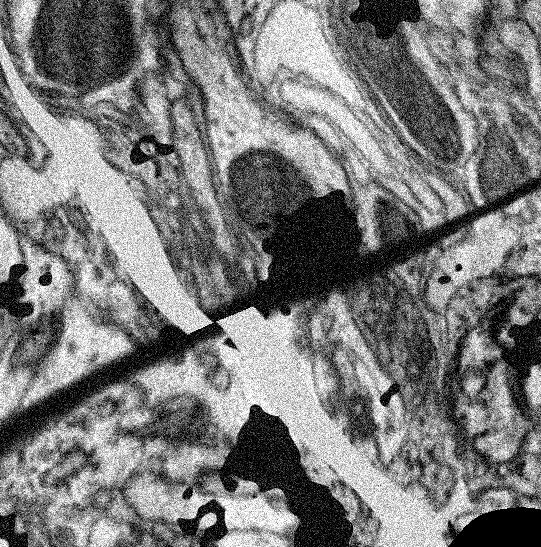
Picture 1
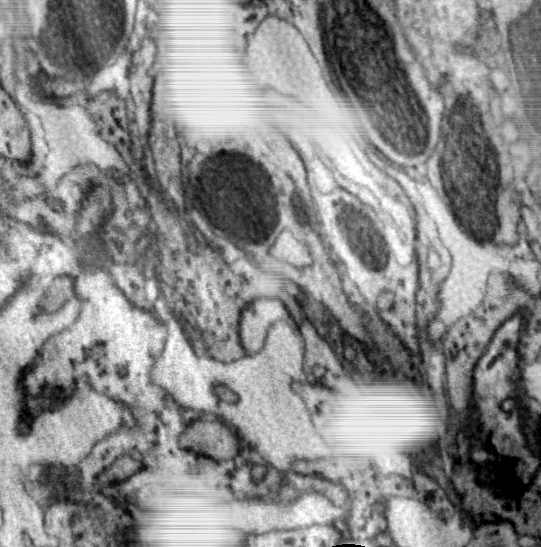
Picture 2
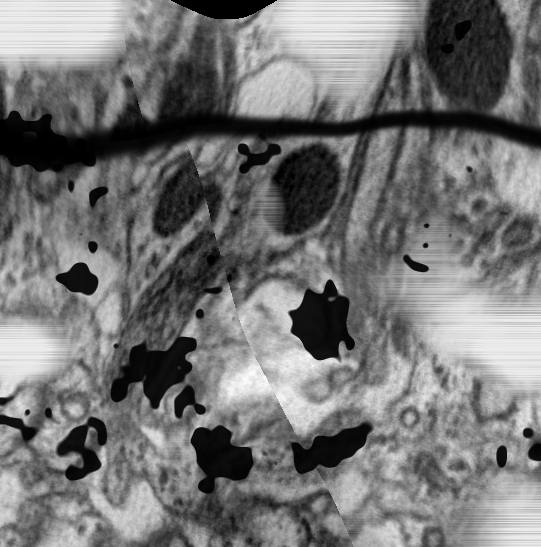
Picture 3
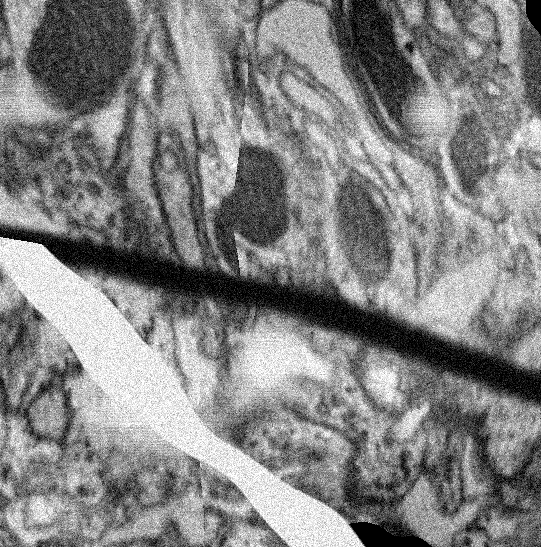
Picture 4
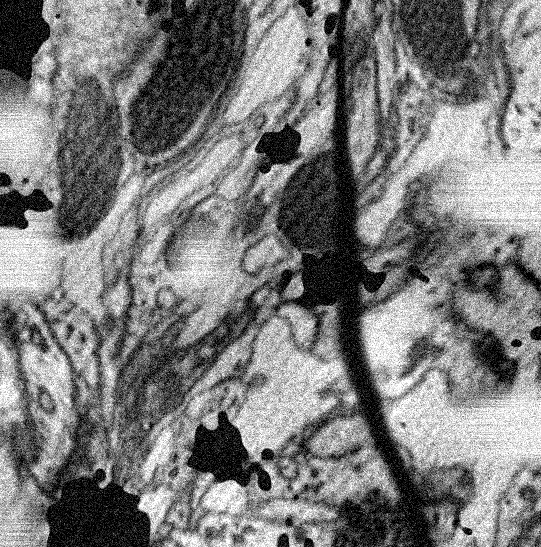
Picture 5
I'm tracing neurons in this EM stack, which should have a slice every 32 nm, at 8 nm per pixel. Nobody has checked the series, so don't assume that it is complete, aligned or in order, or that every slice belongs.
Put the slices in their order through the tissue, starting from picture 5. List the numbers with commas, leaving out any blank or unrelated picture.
5, 2, 1, 3, 4

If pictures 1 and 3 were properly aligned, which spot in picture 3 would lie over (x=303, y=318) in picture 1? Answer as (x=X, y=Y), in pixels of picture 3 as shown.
(x=234, y=328)

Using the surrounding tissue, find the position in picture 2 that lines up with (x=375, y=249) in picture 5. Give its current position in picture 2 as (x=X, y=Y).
(x=138, y=238)

